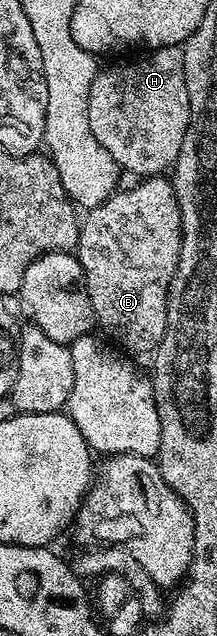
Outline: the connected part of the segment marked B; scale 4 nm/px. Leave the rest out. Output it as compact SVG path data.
M164 175L147 176L138 179L136 183L134 188L122 187L113 195L108 196L102 204L90 208L84 213L79 224L75 249L77 261L83 266L83 274L87 282L87 294L91 298L91 306L93 307L94 321L99 325L99 328L102 328L102 330L100 329L102 333L110 332L114 336L112 339L129 354L134 354L133 352L152 353L159 346L159 342L167 330L167 294L171 286L171 278L179 266L179 250L181 249L181 215L179 214L179 202L175 198L172 179L166 178Z

